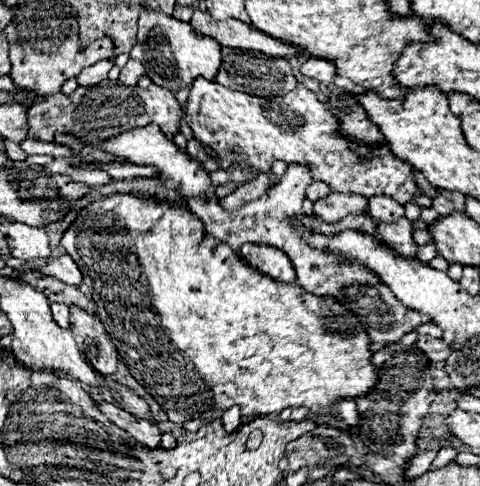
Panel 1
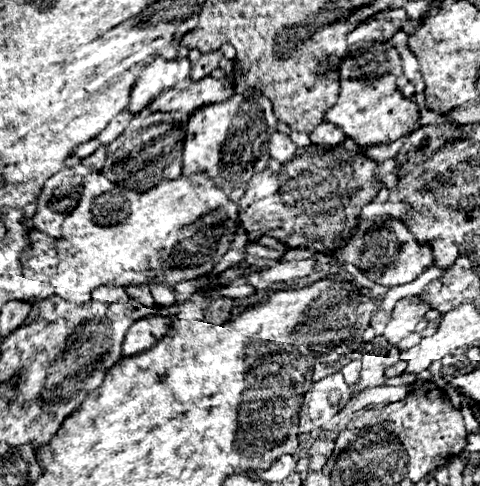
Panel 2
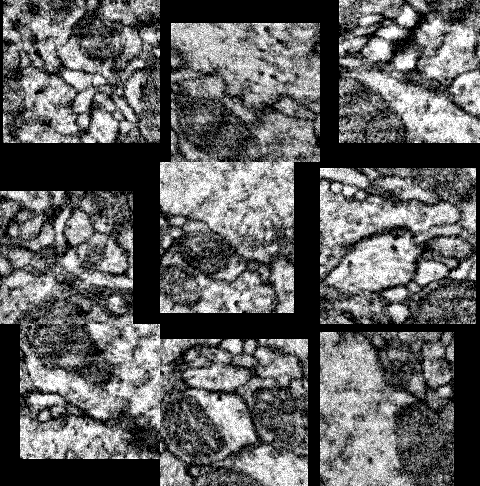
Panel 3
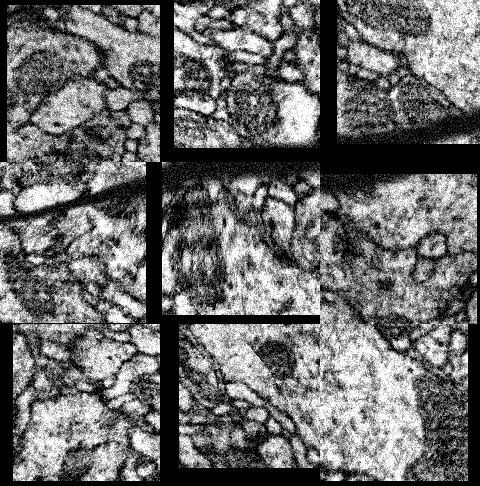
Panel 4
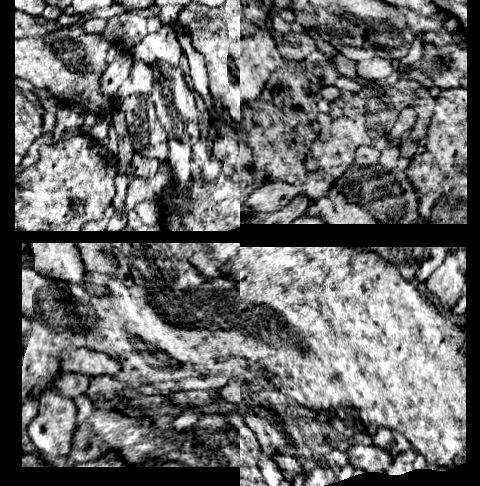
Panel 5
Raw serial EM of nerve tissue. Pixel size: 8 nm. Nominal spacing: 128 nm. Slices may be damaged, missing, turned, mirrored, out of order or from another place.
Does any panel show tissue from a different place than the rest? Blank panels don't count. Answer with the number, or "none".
none

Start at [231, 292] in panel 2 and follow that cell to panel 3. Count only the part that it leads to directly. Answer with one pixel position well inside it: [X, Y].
[407, 57]

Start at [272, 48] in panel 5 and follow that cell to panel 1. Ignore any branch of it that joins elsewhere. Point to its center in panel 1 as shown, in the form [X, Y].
[46, 51]

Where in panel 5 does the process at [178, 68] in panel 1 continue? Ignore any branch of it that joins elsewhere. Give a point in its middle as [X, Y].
[453, 67]

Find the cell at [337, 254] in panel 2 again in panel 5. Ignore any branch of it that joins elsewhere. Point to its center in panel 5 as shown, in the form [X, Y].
[365, 204]

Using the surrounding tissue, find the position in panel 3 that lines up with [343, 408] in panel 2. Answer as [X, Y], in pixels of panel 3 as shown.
[86, 257]

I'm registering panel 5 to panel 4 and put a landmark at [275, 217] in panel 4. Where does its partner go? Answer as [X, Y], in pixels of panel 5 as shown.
[50, 420]

